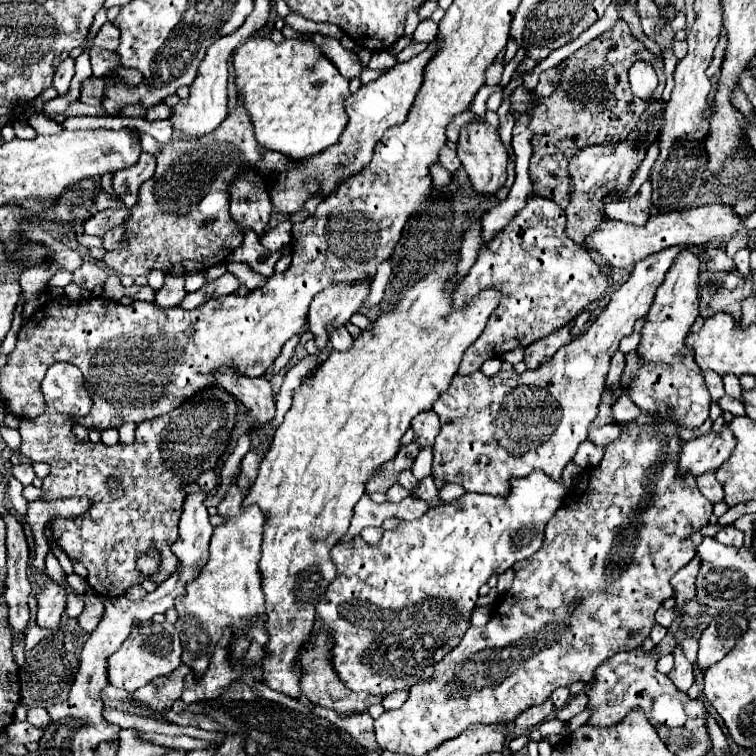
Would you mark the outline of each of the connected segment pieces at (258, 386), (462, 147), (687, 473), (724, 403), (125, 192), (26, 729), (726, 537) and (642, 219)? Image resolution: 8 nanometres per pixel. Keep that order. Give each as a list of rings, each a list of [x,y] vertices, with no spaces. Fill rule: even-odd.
[[[220,367],[220,371],[216,371],[214,377],[218,385],[222,385],[232,395],[236,395],[236,399],[240,399],[246,405],[246,411],[254,429],[260,429],[262,423],[274,417],[274,411],[276,411],[274,391],[264,377],[240,375],[232,367]]]
[[[486,121],[484,123],[470,123],[468,127],[464,127],[464,135],[460,135],[458,139],[458,149],[456,149],[462,167],[466,169],[470,183],[474,187],[476,193],[482,195],[496,195],[504,183],[506,183],[506,167],[508,167],[508,153],[506,147],[500,141],[498,129],[490,127]]]
[[[724,427],[718,435],[710,431],[692,443],[684,443],[680,461],[678,461],[678,475],[680,477],[700,477],[708,471],[716,471],[722,463],[728,461],[734,449],[734,435]]]
[[[724,395],[722,399],[718,399],[716,401],[718,403],[718,407],[726,413],[732,413],[732,415],[744,415],[746,411],[744,411],[744,405],[740,403],[740,401],[736,401],[736,399],[732,399],[732,397],[728,397],[728,395]]]
[[[142,151],[136,165],[114,171],[112,187],[122,197],[126,207],[132,207],[138,201],[138,189],[144,181],[148,181],[154,175],[154,169],[156,169],[156,157]]]
[[[14,721],[10,725],[8,743],[22,743],[22,745],[26,745],[30,741],[38,741],[40,737],[42,737],[42,729],[36,729],[28,721]]]
[[[734,525],[722,527],[714,537],[716,537],[716,541],[720,541],[724,545],[734,545],[734,547],[742,547],[744,545],[744,533],[740,529],[736,529]]]
[[[650,177],[642,184],[638,195],[632,197],[626,203],[610,203],[606,205],[606,215],[610,219],[620,219],[626,223],[644,225],[648,219],[648,207],[650,207],[650,193],[652,193],[652,181]]]

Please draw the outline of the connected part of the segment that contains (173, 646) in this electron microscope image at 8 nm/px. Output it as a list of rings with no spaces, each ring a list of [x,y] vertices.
[[[162,623],[162,625],[142,625],[132,631],[132,635],[126,637],[122,647],[108,657],[108,683],[114,687],[120,687],[128,693],[148,685],[150,681],[170,675],[174,669],[182,665],[182,645],[180,637],[176,635],[174,625]]]

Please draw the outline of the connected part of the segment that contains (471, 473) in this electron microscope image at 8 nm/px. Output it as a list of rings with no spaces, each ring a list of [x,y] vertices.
[[[680,245],[668,247],[636,263],[630,279],[614,291],[608,307],[596,317],[586,333],[574,339],[570,345],[560,347],[552,361],[548,361],[544,367],[526,369],[524,373],[518,373],[514,369],[500,371],[494,377],[488,377],[482,371],[474,371],[472,375],[454,375],[450,387],[432,407],[442,423],[442,429],[434,443],[432,475],[442,479],[444,483],[462,485],[468,493],[488,493],[494,497],[506,497],[512,489],[510,481],[514,477],[526,477],[534,469],[542,469],[554,481],[560,479],[564,467],[572,461],[572,455],[576,455],[578,445],[586,441],[588,427],[598,415],[608,365],[612,355],[618,351],[620,339],[632,335],[634,323],[650,311],[654,293],[664,281],[664,275],[678,251]]]

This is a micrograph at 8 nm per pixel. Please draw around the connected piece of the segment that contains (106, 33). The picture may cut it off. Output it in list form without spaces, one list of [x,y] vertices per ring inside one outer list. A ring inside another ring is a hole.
[[[106,21],[102,25],[102,29],[98,31],[98,35],[94,39],[94,45],[102,47],[102,49],[108,49],[108,51],[116,51],[118,45],[120,45],[120,29],[112,21]]]

